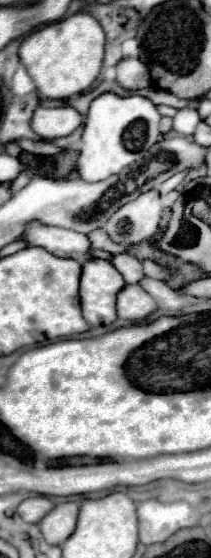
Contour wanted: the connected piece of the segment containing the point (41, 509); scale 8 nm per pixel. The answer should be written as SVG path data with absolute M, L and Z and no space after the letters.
M34 496L34 498L26 498L18 504L16 514L24 520L24 522L38 522L48 510L52 510L54 502L46 496Z

